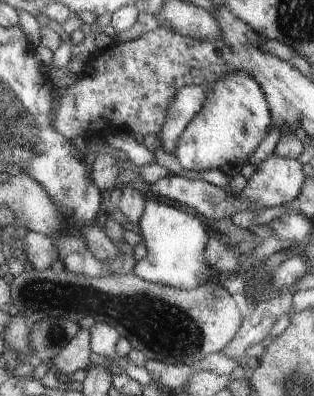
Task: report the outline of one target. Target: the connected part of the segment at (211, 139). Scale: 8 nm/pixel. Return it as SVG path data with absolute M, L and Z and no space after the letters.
M235 68L207 86L206 90L202 108L185 126L170 153L184 170L204 172L244 159L253 153L269 130L269 110L264 95L248 73Z

